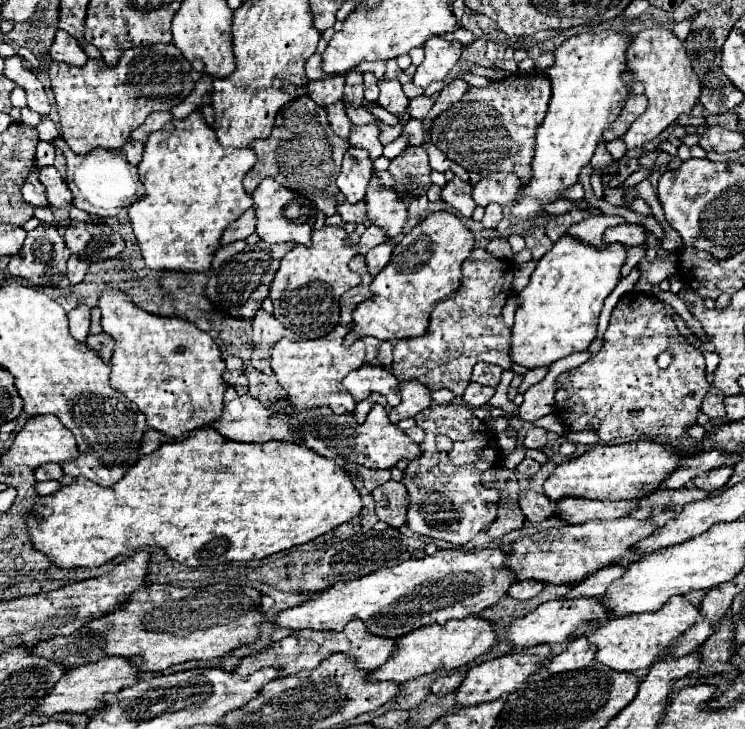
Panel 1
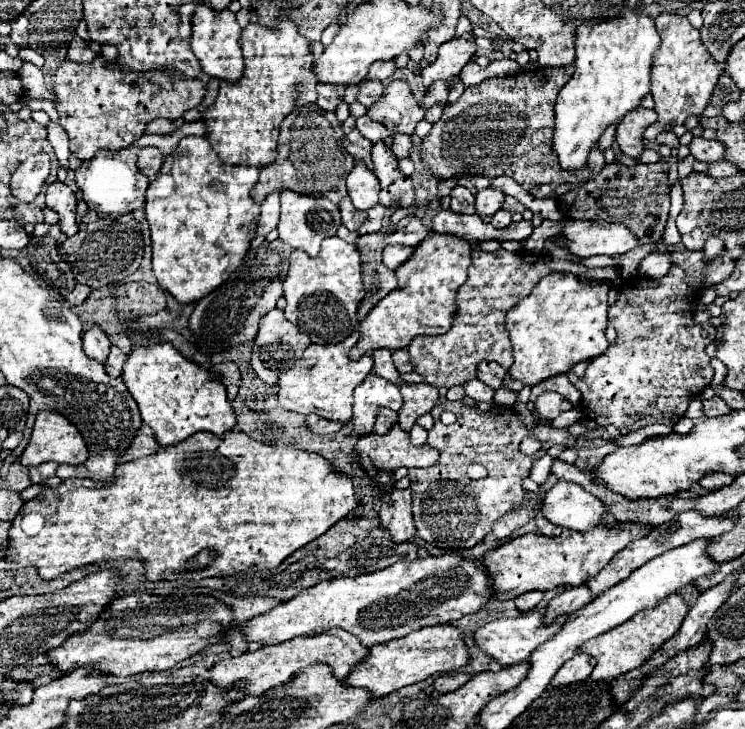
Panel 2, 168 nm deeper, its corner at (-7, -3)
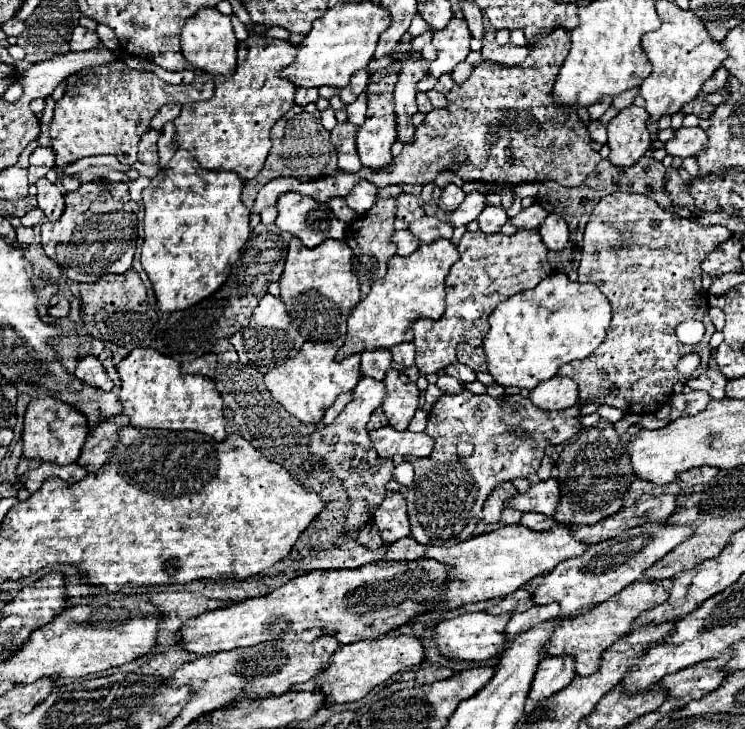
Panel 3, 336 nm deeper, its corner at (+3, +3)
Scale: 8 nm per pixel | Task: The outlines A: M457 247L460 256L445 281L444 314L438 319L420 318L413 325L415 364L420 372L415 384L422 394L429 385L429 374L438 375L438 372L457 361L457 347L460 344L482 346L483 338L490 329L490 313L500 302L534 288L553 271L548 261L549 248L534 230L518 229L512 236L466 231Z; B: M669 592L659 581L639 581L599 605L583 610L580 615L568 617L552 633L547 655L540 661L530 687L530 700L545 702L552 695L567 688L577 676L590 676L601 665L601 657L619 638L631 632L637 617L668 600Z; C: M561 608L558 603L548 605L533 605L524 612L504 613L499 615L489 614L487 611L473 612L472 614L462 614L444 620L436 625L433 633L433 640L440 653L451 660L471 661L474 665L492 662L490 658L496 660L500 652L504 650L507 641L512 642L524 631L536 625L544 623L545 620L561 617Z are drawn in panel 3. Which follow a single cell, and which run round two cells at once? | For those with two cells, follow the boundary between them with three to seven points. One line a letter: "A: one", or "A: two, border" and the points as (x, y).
A: one
B: two, border (547, 655), (571, 655), (575, 659), (574, 670), (576, 674)
C: two, border (513, 613), (505, 628), (507, 640)

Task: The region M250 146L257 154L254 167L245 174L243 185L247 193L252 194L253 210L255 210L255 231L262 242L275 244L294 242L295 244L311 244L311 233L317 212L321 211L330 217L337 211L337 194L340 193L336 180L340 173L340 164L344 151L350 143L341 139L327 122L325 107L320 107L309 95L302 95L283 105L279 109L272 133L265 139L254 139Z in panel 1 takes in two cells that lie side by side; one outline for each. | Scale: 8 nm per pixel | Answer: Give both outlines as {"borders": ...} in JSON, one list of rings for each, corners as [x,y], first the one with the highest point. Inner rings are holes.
{"borders":[[[[308,94],[293,99],[279,109],[272,133],[265,139],[254,139],[250,146],[257,154],[257,162],[243,178],[247,193],[254,193],[261,180],[272,177],[286,189],[311,199],[325,216],[336,213],[336,198],[340,193],[336,180],[344,151],[350,143],[333,132],[327,122],[325,107],[320,107]]],[[[272,177],[261,180],[259,186],[252,193],[252,198],[256,218],[254,233],[261,237],[261,243],[294,242],[301,245],[311,244],[311,233],[318,212],[317,206],[311,199],[286,189]]]]}

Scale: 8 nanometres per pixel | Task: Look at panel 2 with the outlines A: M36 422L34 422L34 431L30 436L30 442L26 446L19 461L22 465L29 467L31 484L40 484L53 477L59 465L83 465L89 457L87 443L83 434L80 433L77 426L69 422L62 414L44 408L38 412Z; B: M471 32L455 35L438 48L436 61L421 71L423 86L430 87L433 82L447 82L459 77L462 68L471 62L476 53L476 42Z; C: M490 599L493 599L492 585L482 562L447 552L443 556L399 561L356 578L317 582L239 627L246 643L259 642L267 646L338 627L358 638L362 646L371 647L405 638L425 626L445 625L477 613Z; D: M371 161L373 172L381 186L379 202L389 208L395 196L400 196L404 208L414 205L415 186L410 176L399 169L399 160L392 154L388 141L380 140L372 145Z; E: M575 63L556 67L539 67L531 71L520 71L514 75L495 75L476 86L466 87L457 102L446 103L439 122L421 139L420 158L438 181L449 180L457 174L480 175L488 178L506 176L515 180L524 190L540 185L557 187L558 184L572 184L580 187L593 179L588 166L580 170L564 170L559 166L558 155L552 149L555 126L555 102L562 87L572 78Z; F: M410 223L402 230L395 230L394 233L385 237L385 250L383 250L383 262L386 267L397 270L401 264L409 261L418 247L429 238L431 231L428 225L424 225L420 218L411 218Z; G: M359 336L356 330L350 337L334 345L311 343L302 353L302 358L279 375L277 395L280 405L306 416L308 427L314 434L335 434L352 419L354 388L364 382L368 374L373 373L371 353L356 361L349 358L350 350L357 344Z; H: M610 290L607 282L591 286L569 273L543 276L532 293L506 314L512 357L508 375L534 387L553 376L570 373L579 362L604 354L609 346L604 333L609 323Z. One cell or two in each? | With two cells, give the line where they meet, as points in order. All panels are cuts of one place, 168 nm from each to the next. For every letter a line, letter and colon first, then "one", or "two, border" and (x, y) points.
A: two, border (58, 465), (53, 460), (50, 460), (29, 467)
B: one
C: one
D: one
E: one
F: two, border (386, 246), (388, 244), (401, 243), (414, 247)
G: two, border (306, 416), (316, 414), (328, 419), (347, 421)
H: one

